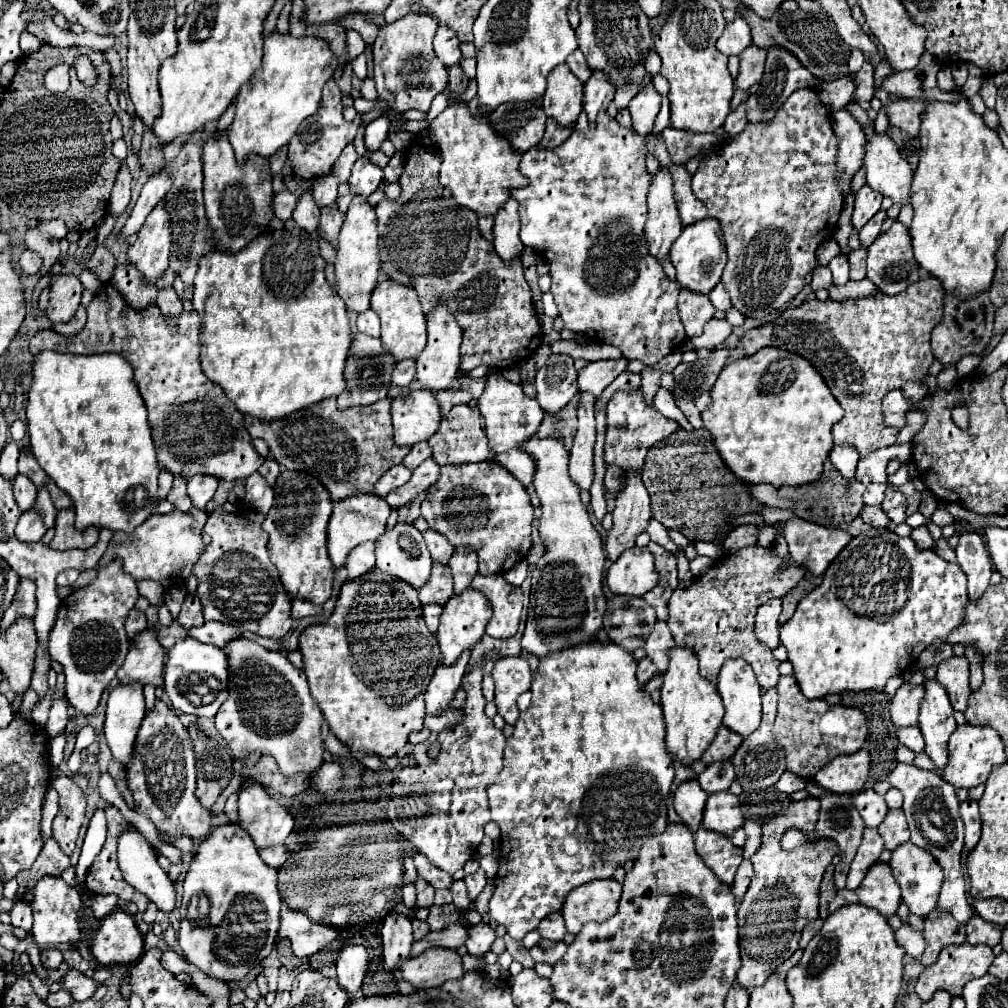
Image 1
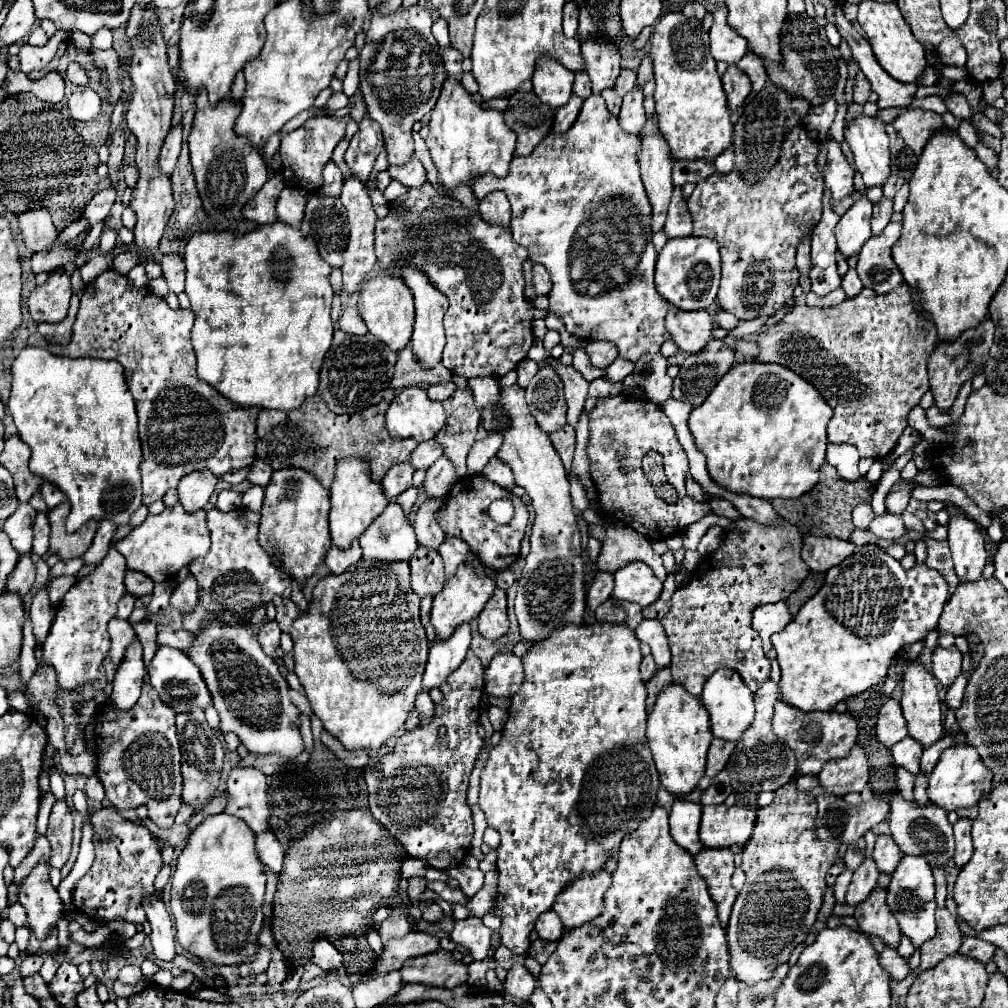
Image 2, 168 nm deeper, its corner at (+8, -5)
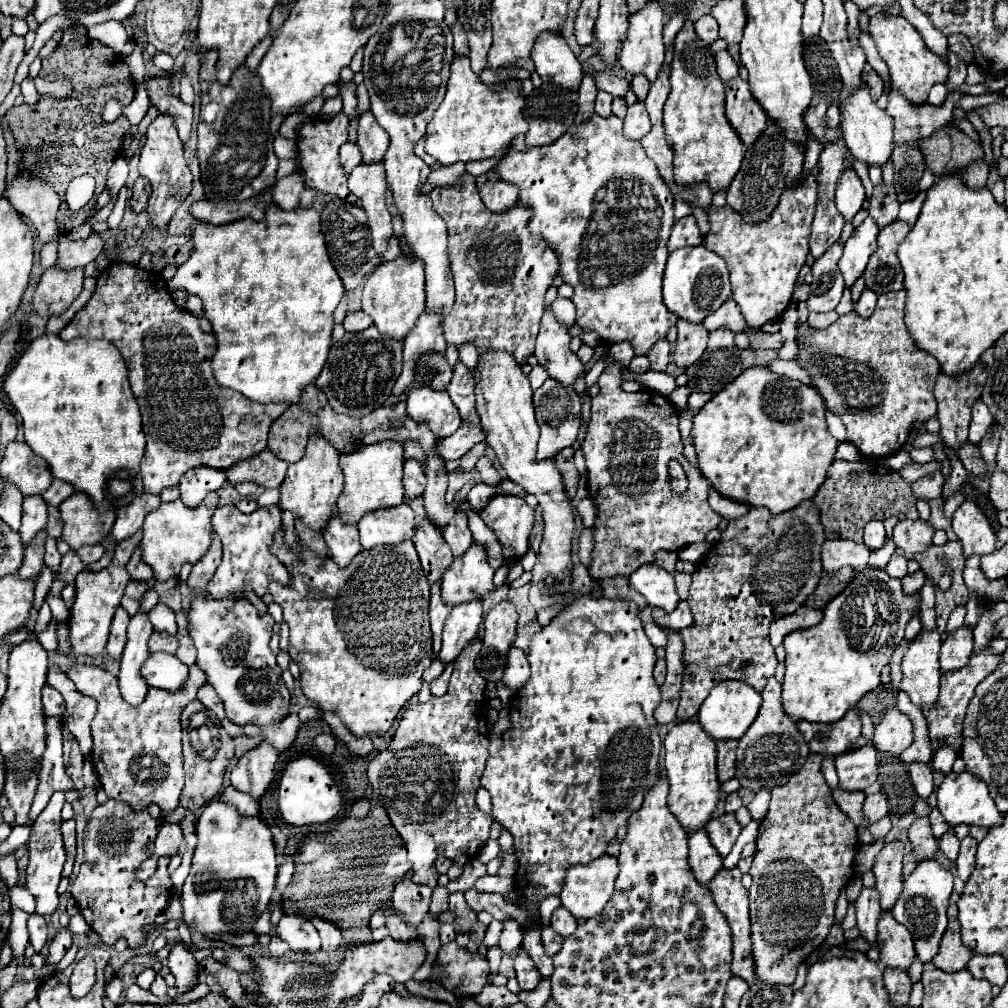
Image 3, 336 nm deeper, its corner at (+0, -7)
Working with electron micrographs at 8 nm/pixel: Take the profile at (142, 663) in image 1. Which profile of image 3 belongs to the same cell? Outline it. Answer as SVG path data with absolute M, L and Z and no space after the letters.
M118 607L116 615L114 615L114 621L112 621L108 647L106 647L108 655L114 661L120 661L120 657L122 657L122 651L124 651L124 645L126 645L126 627L128 627L128 621L130 621L128 611L124 607Z

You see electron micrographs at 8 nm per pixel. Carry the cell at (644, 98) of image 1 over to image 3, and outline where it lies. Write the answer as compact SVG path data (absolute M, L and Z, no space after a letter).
M636 101L634 105L628 105L628 113L624 117L624 135L628 139L642 139L650 131L650 119L644 109L642 101Z

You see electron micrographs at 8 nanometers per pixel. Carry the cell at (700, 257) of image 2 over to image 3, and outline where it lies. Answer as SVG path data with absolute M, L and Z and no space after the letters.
M698 245L692 249L676 249L670 253L668 263L666 263L666 271L664 271L664 303L672 313L676 313L680 319L700 323L700 321L704 321L706 315L714 313L728 297L730 297L728 269L726 269L726 263L720 255L708 251L704 245Z

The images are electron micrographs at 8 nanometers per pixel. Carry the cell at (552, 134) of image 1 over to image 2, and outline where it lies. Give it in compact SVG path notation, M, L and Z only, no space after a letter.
M572 95L570 101L556 111L556 123L552 127L552 133L568 131L580 113L580 107L582 107L582 99L578 95Z

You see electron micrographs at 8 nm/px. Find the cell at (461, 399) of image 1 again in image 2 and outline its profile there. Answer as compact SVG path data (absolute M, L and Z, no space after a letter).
M444 381L444 383L434 383L434 385L428 385L428 397L434 399L434 401L444 401L448 399L448 395L452 395L452 389L456 389L454 383L450 381Z

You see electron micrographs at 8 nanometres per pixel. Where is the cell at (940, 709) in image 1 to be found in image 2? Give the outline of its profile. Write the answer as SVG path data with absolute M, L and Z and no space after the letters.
M920 659L910 661L904 667L902 673L902 711L904 717L908 721L908 733L912 739L916 739L918 743L922 743L924 747L930 747L932 743L936 743L942 737L942 705L938 699L938 689L936 689L936 679L934 675L920 663Z

